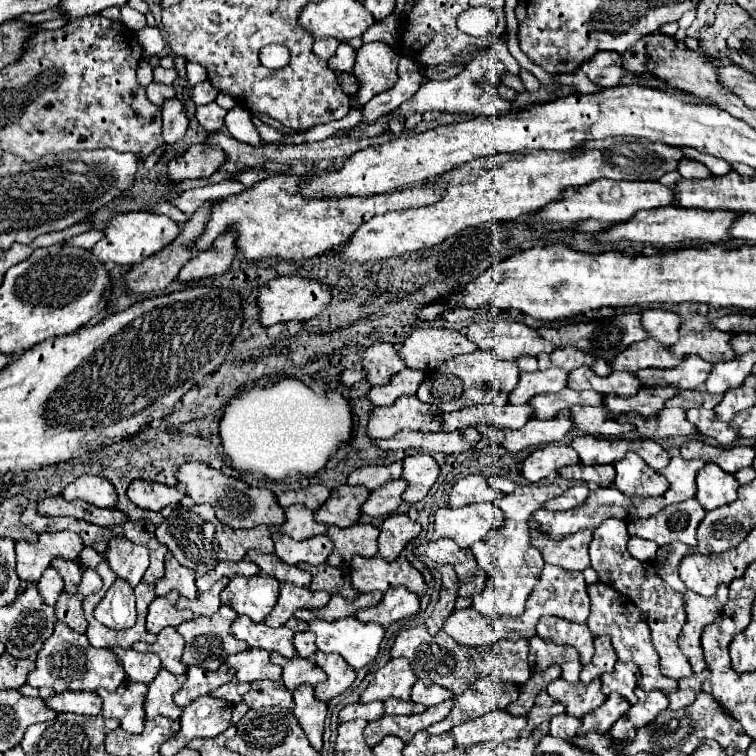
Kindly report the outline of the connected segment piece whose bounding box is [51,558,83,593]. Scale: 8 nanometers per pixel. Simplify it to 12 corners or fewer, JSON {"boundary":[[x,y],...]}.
{"boundary":[[55,558],[51,566],[63,578],[64,590],[75,593],[83,573],[76,561]]}

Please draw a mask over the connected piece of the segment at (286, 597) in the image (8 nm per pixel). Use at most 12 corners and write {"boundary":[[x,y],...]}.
{"boundary":[[293,583],[281,595],[265,625],[281,627],[297,609],[319,609],[329,601],[325,591]]}

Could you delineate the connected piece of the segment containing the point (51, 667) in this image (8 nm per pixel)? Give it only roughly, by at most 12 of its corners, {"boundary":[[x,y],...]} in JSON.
{"boundary":[[55,623],[31,687],[115,691],[125,679],[111,649]]}

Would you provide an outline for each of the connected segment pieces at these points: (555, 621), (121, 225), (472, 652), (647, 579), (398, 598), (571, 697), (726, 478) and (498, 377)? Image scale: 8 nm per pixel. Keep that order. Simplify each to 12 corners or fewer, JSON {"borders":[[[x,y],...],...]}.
{"borders":[[[545,615],[537,637],[571,645],[587,665],[593,659],[593,635],[587,625]],[[149,211],[113,215],[91,253],[135,265],[169,245],[179,225]],[[401,631],[391,657],[417,679],[453,691],[494,673],[531,677],[527,639],[491,647],[455,643],[445,631]],[[619,519],[593,531],[591,567],[647,619],[663,675],[693,675],[677,645],[683,595],[627,551]],[[405,587],[355,617],[383,627],[419,611],[419,597]],[[555,679],[547,693],[567,707],[567,715],[583,717],[607,697],[601,681],[589,685]],[[715,463],[697,473],[695,499],[709,511],[735,501],[739,483]],[[491,351],[457,355],[419,385],[443,413],[507,403],[515,361]]]}

